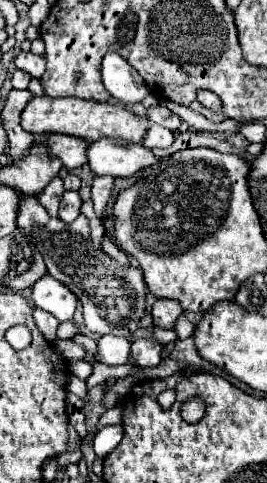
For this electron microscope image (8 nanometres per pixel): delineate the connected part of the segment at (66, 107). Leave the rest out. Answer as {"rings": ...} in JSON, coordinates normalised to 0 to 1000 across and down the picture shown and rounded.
{"rings":[[[176,197],[124,201],[101,222],[79,234],[79,259],[94,271],[124,280],[161,275],[236,275],[303,284],[318,292],[363,292],[378,284],[453,284],[483,296],[528,296],[558,267],[558,251],[513,242],[491,234],[468,217],[416,217],[416,213],[363,213],[363,209],[318,209],[318,205],[191,205]]]}

